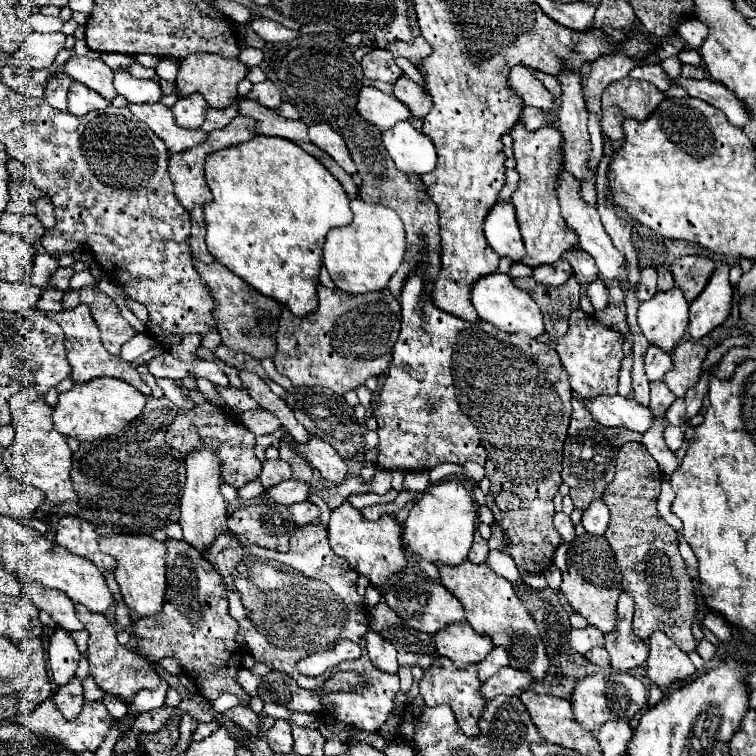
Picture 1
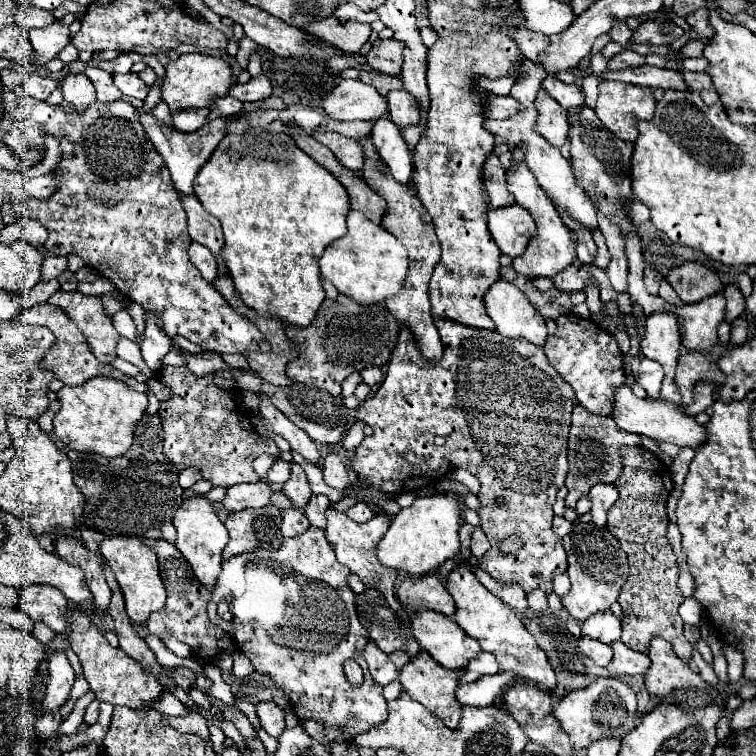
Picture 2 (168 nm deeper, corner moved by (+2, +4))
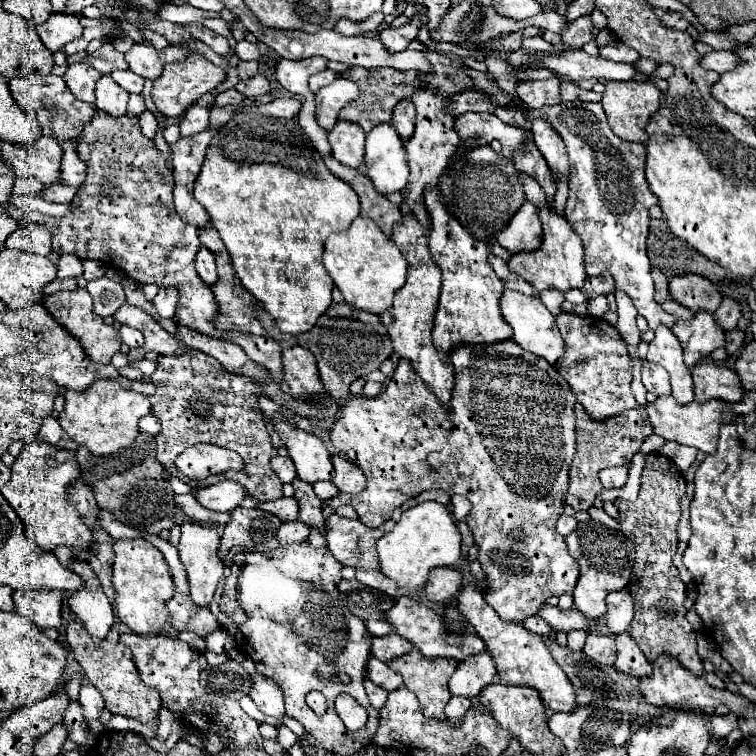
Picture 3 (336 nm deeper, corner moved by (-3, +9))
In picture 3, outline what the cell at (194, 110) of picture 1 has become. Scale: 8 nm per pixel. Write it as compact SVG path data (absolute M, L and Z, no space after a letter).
M191 105L187 109L185 119L181 121L179 129L181 129L181 137L191 137L197 135L201 131L205 131L209 125L209 109L199 107L199 105Z

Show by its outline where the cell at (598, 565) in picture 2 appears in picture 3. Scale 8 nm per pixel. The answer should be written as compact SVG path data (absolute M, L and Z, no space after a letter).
M593 519L579 523L577 529L569 537L565 537L565 543L567 543L571 557L581 567L581 575L579 575L579 581L577 581L575 593L573 593L575 607L587 619L599 619L605 615L607 593L621 591L623 587L627 587L629 577L631 577L631 567L635 563L635 547L633 547L631 539L625 539L625 535L621 531L613 531Z

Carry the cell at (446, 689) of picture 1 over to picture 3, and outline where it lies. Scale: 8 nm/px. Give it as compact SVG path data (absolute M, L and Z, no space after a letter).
M413 649L411 653L399 657L399 659L393 659L387 663L393 671L397 671L401 677L403 677L403 685L415 693L419 705L421 705L421 711L425 717L431 717L431 719L439 719L439 721L445 721L445 705L447 701L451 699L451 693L449 693L449 677L453 675L453 671L457 669L457 661L455 659L425 659L421 655L421 651Z

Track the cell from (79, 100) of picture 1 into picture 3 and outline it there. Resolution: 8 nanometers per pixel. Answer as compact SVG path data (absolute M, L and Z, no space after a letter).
M71 63L67 67L67 73L63 75L63 79L79 101L85 101L85 103L95 101L93 89L95 89L95 83L101 79L101 73L97 69L93 69L87 63Z

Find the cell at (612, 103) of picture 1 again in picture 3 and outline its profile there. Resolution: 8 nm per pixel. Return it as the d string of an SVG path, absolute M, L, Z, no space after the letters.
M607 81L601 105L607 113L611 131L619 135L623 141L645 145L647 143L645 125L649 123L651 115L659 109L659 97L661 91L655 87L653 81Z

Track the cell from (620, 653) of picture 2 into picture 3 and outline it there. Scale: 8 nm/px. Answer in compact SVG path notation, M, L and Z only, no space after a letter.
M615 637L617 641L617 671L635 675L635 677L649 677L651 675L651 663L645 659L641 649L631 637Z

